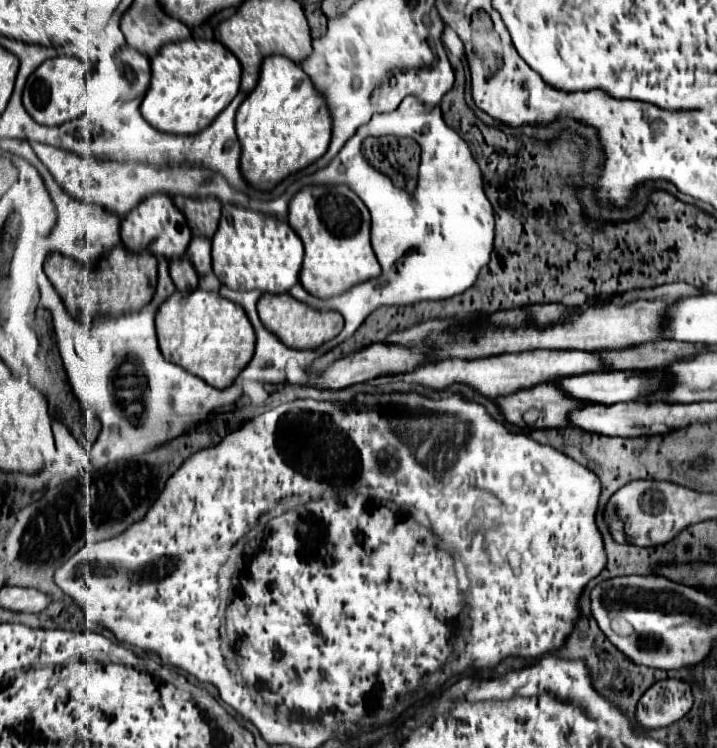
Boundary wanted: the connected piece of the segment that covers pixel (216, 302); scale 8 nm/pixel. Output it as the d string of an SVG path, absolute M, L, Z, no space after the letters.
M192 290L170 294L156 312L158 344L164 358L214 388L228 388L254 354L254 328L242 306L216 292Z

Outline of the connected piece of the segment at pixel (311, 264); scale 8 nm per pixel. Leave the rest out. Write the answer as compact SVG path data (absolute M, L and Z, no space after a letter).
M348 186L302 188L290 200L288 224L304 244L300 284L312 296L330 298L380 274L380 264L370 246L370 212Z

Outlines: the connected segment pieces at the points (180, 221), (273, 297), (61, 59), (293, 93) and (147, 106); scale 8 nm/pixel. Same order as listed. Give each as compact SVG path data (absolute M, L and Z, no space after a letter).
M150 194L122 218L120 238L126 250L148 250L152 254L162 254L170 260L184 256L188 242L192 240L192 230L184 214L180 214L180 210L174 206L168 194Z
M262 294L262 298L258 300L258 316L264 326L268 326L268 330L272 330L290 348L318 348L320 344L334 338L344 326L344 318L338 312L320 312L292 298L290 294Z
M56 56L46 60L34 74L30 74L24 88L24 108L28 114L46 126L60 126L84 112L86 96L86 64L76 56Z
M276 54L264 58L256 88L240 104L236 132L242 144L240 170L244 178L260 190L272 190L288 174L306 168L328 150L332 116L308 74L290 58Z
M188 38L180 42L170 42L162 46L154 58L150 58L150 66L152 66L152 80L144 94L140 112L146 118L146 122L158 128L160 132L196 134L198 130L206 128L216 118L216 114L220 114L228 106L228 102L232 102L240 86L240 62L226 46L222 46L216 40Z

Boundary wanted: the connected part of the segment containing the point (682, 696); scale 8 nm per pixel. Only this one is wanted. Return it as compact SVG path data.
M660 680L646 690L636 706L636 718L648 730L664 728L684 718L694 704L692 688L682 680Z

